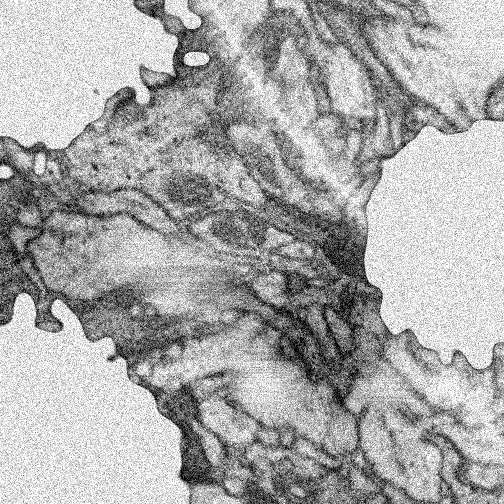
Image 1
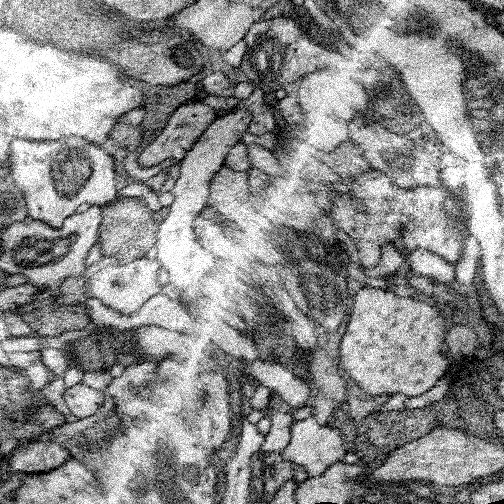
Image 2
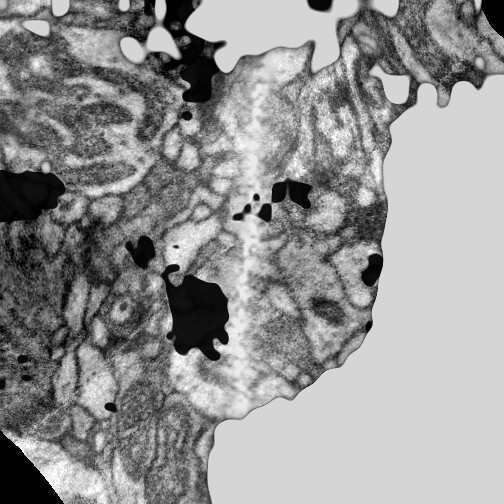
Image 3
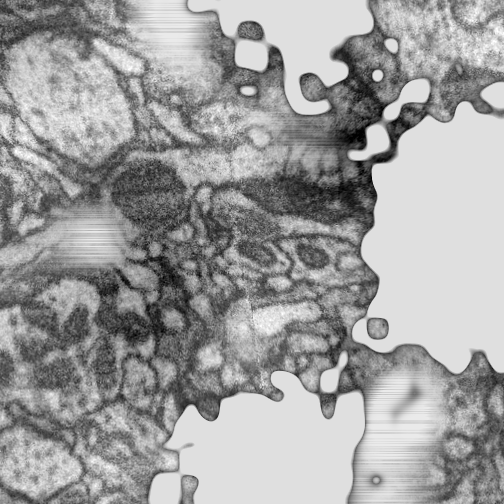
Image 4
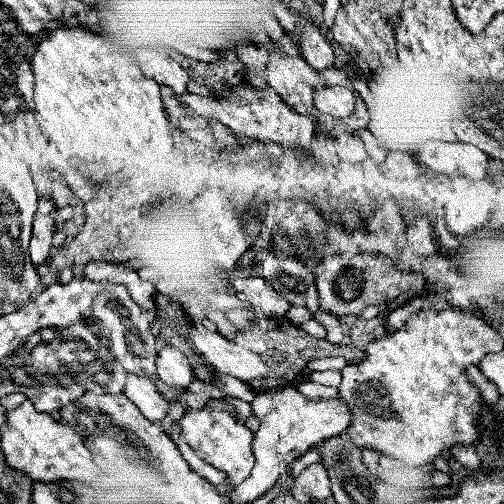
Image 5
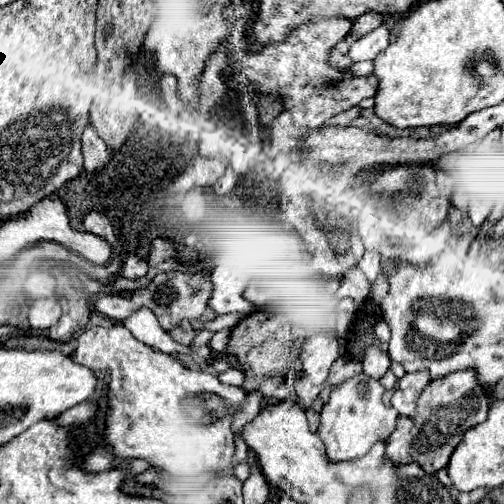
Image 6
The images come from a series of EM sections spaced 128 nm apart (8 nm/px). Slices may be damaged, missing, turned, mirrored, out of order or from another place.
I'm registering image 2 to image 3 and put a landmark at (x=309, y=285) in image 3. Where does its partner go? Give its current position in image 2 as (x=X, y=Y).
(x=207, y=158)

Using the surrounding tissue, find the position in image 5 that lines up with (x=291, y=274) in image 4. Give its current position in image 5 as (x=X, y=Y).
(x=319, y=310)

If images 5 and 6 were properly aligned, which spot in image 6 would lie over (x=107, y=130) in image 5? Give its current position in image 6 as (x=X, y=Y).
(x=435, y=99)

